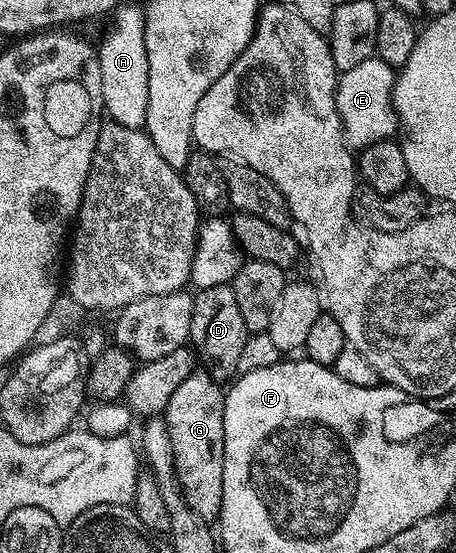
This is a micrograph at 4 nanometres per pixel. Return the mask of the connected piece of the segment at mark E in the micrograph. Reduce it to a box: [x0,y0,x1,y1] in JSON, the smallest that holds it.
[337,58,398,149]

